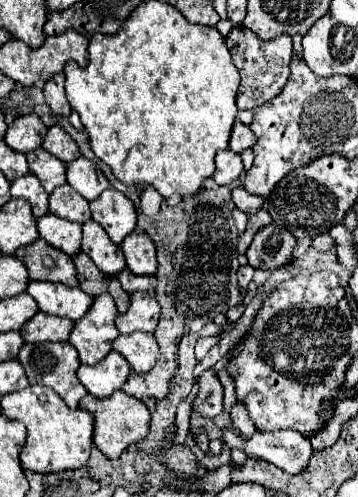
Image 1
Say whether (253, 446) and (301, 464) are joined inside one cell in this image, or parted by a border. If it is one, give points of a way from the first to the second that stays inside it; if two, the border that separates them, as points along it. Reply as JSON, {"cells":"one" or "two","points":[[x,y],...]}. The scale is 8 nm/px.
{"cells":"one","points":[[277,455]]}

